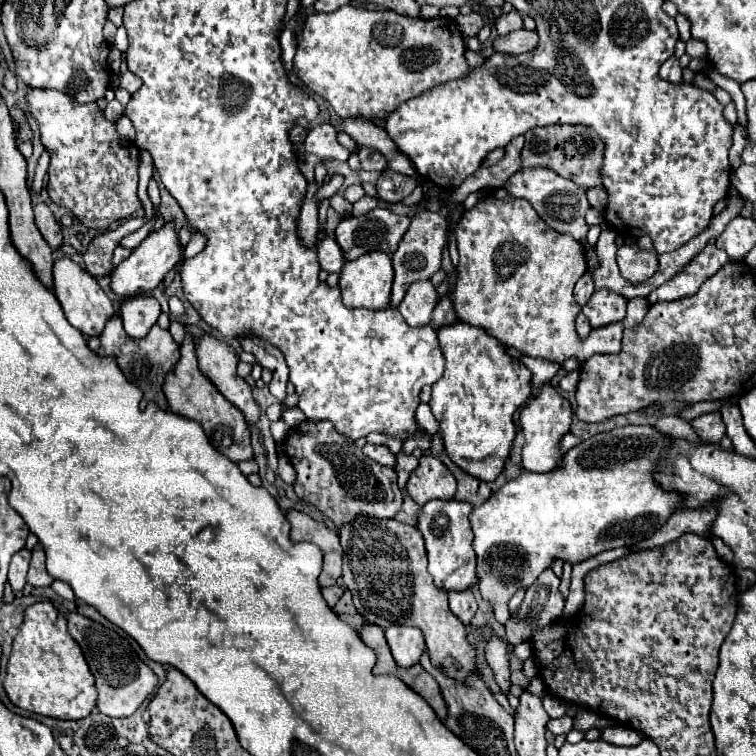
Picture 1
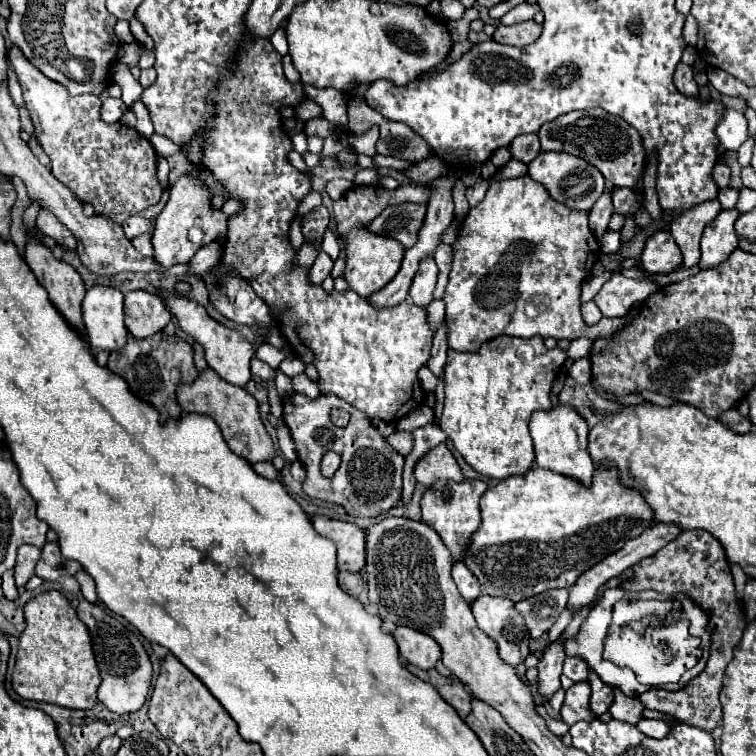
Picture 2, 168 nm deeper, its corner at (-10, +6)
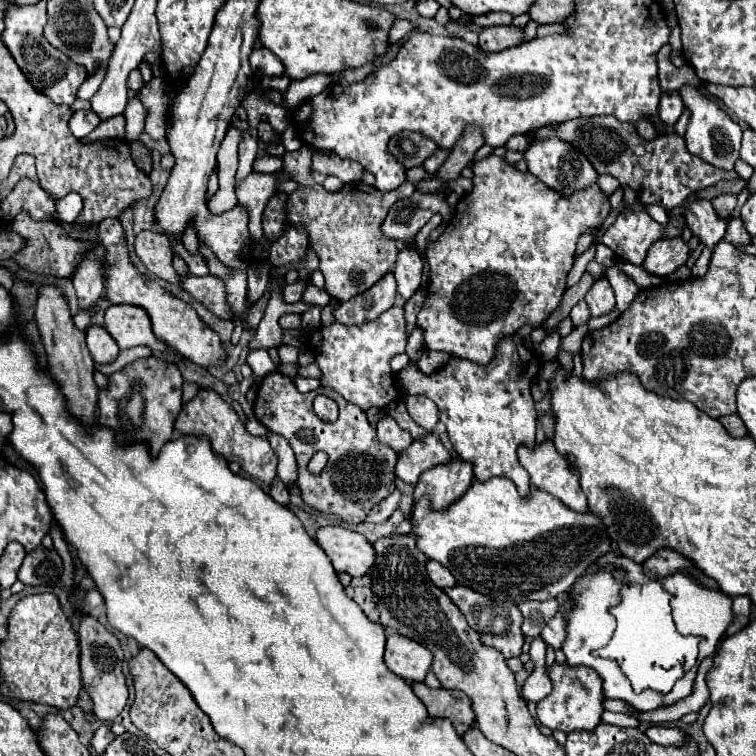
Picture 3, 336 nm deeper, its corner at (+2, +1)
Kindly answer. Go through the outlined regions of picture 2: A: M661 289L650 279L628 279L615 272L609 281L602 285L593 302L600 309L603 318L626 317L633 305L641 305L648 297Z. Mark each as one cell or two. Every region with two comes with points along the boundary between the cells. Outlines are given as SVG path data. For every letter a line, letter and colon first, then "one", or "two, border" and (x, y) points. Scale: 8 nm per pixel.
A: one

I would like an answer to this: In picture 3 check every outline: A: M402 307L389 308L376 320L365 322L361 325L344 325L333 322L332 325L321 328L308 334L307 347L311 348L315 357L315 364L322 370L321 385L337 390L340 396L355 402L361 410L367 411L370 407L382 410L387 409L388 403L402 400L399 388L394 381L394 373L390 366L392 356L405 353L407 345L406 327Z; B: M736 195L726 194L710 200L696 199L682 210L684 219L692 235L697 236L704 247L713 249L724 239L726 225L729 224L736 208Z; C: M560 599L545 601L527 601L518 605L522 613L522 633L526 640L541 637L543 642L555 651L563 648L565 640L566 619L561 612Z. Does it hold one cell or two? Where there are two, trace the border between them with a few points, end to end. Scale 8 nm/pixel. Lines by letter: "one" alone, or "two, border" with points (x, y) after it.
A: one
B: two, border (712, 201), (711, 204), (716, 211), (716, 215), (721, 219), (727, 220)
C: two, border (560, 612), (557, 612), (541, 630), (541, 636)

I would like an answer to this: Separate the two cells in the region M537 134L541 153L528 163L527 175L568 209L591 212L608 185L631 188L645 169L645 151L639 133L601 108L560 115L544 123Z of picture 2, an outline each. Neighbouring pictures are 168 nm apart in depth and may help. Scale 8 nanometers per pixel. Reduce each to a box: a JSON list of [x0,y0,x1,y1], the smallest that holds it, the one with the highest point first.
[[537,108,645,188],[527,151,608,212]]

